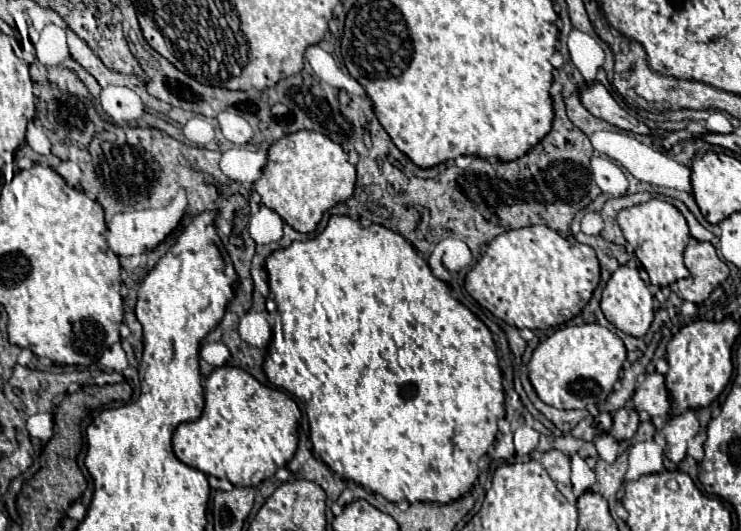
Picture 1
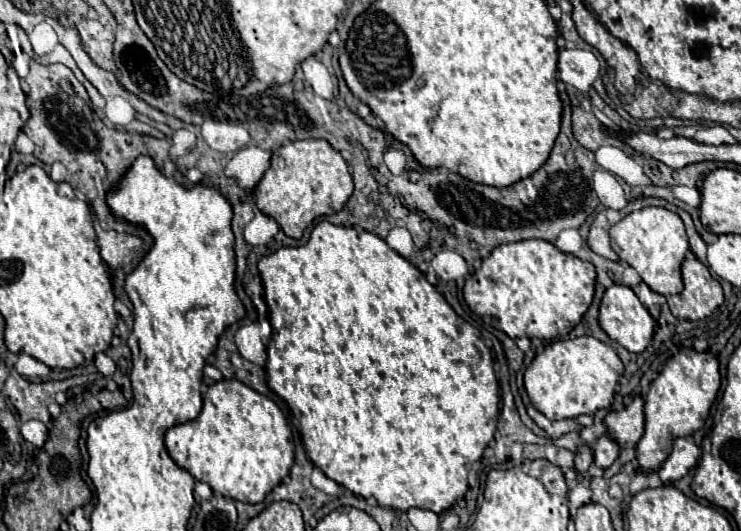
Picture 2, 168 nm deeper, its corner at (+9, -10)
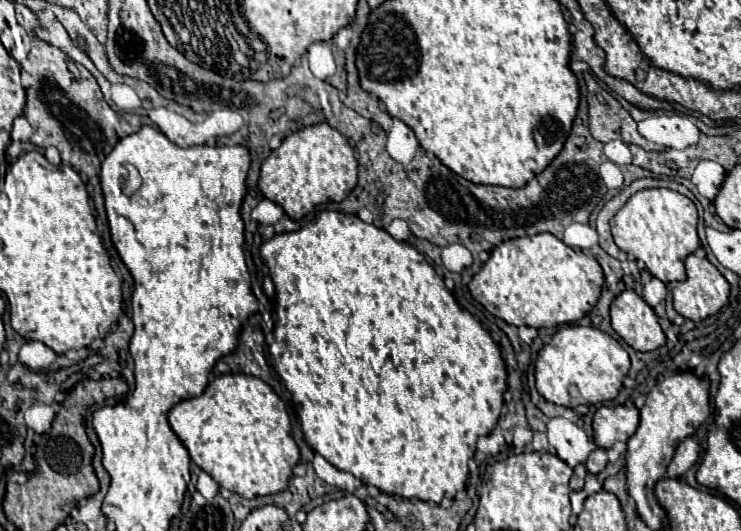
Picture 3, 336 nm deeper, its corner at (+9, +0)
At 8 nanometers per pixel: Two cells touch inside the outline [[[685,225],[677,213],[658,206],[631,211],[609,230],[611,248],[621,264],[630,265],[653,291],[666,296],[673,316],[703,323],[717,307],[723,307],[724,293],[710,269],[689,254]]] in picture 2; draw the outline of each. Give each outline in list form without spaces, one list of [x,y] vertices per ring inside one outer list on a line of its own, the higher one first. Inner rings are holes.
[[[658,206],[631,211],[609,230],[611,248],[621,264],[630,265],[653,291],[664,296],[682,293],[681,268],[690,253],[685,225],[677,213]]]
[[[687,255],[681,268],[682,293],[666,296],[673,316],[703,323],[717,307],[723,307],[724,293],[710,269],[694,255]]]

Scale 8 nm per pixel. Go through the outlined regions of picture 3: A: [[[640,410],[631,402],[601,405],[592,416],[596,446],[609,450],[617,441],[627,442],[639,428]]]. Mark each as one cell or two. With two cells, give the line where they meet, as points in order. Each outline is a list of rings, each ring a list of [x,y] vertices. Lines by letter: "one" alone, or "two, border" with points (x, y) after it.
A: one

